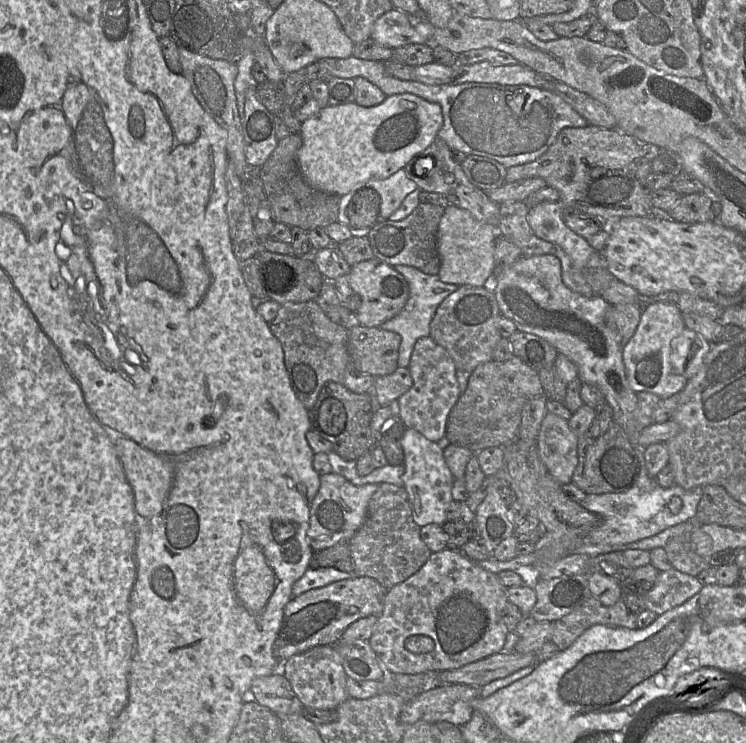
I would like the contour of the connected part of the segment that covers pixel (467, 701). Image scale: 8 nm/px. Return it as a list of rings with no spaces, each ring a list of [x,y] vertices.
[[[465,684],[433,688],[407,702],[400,713],[400,721],[405,724],[449,722],[461,727],[472,718],[471,702],[480,697],[480,689]]]

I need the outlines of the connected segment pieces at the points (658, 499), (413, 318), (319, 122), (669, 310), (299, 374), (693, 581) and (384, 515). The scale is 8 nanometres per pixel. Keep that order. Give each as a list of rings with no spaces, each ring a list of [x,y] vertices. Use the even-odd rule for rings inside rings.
[[[634,445],[634,449],[640,459],[640,475],[635,485],[621,493],[587,494],[581,502],[583,508],[599,518],[597,525],[583,536],[581,541],[591,544],[628,544],[657,535],[677,524],[694,520],[697,506],[702,498],[703,487],[698,486],[692,490],[685,490],[677,484],[669,488],[661,487],[656,479],[648,475],[643,449],[638,445]],[[673,497],[678,497],[682,501],[682,508],[678,513],[672,513],[669,509]],[[622,506],[626,507],[625,514],[619,511]]]
[[[407,265],[392,266],[405,277],[409,284],[409,298],[402,311],[379,327],[396,332],[401,336],[399,347],[398,367],[408,367],[415,343],[419,338],[430,336],[430,323],[440,303],[450,294],[458,290],[455,284],[444,283],[438,275],[425,274],[415,267]]]
[[[412,93],[387,96],[377,106],[364,107],[352,102],[322,107],[318,114],[301,124],[302,146],[297,152],[298,168],[307,183],[315,189],[343,196],[358,184],[370,180],[386,179],[417,154],[424,151],[438,136],[443,125],[441,106]]]
[[[658,301],[643,308],[637,329],[623,348],[626,375],[634,392],[650,392],[666,399],[684,389],[688,379],[675,374],[670,361],[671,342],[684,328],[682,312],[674,303]]]
[[[314,300],[281,304],[269,327],[282,347],[292,388],[304,407],[310,411],[325,383],[344,382],[345,370],[350,364],[348,329],[333,322]]]
[[[674,568],[661,571],[653,587],[643,592],[646,609],[658,616],[679,606],[703,588],[697,577],[682,573]]]
[[[379,483],[372,495],[363,525],[348,540],[354,562],[353,573],[377,580],[389,589],[415,574],[432,552],[420,536],[420,528],[412,518],[409,497],[403,486]]]

